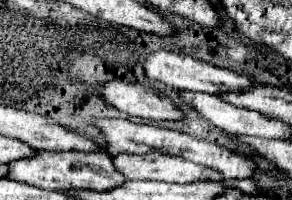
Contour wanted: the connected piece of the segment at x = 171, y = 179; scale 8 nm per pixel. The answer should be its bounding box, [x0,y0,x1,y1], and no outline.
[114,151,222,183]

